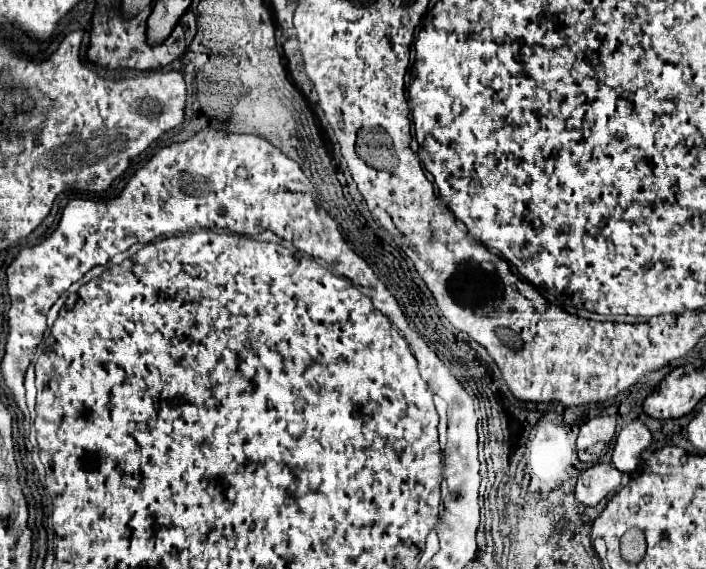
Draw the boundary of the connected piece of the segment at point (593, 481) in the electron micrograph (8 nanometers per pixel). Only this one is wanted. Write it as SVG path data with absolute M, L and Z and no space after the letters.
M596 463L580 473L574 495L582 505L594 507L604 497L614 493L620 487L620 481L622 481L622 473L614 465Z

